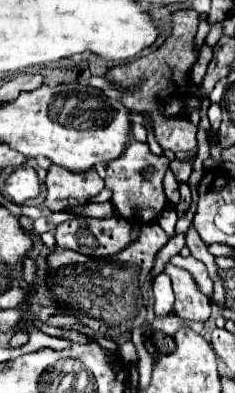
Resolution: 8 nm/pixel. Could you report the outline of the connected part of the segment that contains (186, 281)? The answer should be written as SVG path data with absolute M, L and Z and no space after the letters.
M170 263L166 265L164 271L170 275L174 295L176 295L174 315L180 319L190 319L190 321L208 321L210 299L198 291L192 275Z

